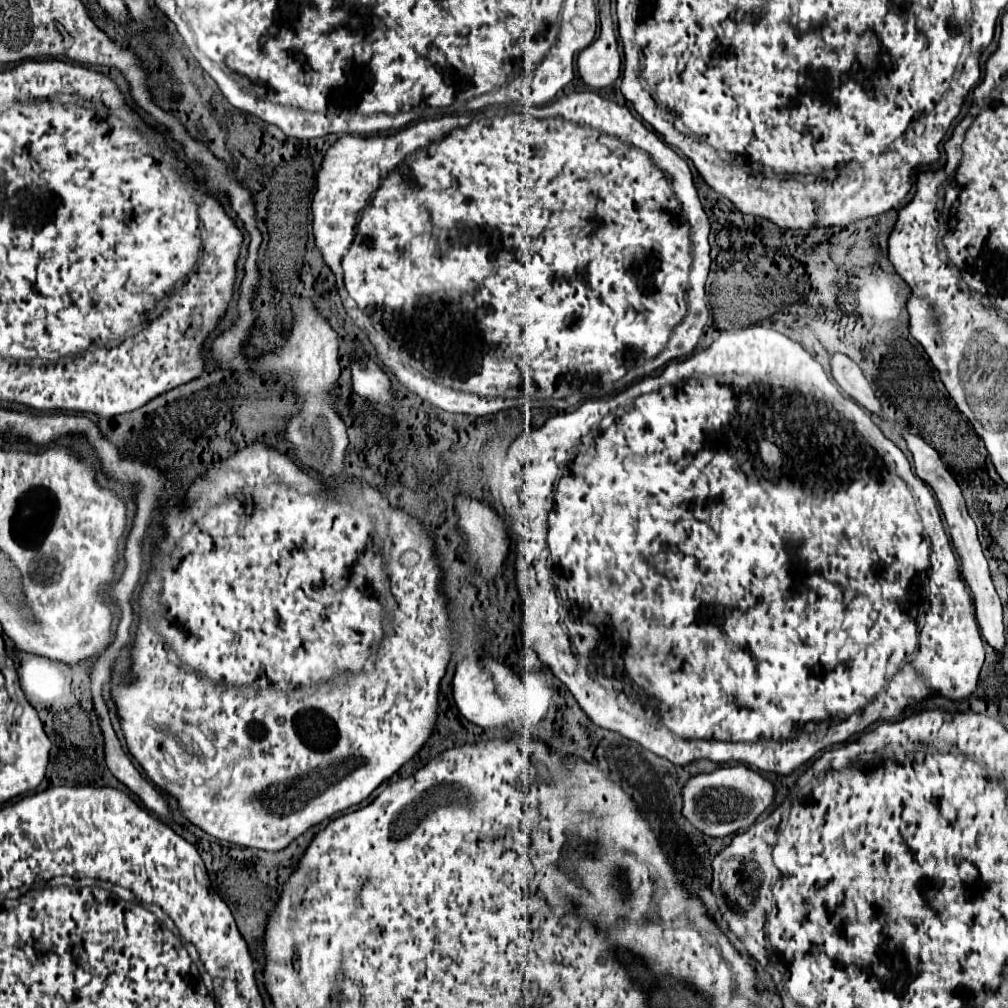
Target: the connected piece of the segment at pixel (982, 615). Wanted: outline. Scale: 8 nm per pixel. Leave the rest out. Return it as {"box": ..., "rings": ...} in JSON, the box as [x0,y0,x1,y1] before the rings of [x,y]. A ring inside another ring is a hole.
{"box":[905,435,1005,655],"rings":[[[905,435],[905,441],[907,441],[907,447],[909,451],[913,453],[913,459],[915,459],[915,471],[917,475],[933,487],[937,499],[939,499],[939,505],[945,513],[945,519],[947,519],[947,525],[949,525],[949,533],[951,533],[951,539],[953,539],[953,547],[957,551],[957,555],[961,557],[961,565],[963,565],[963,577],[967,581],[967,587],[971,589],[971,595],[973,595],[973,607],[975,607],[975,615],[977,615],[977,623],[979,623],[979,629],[981,629],[981,635],[983,639],[995,649],[997,655],[1003,653],[1005,649],[1005,633],[1003,633],[1003,613],[1001,613],[1001,601],[993,589],[993,581],[991,581],[991,575],[989,575],[989,565],[987,565],[987,559],[983,555],[983,549],[981,549],[981,543],[977,539],[977,527],[975,527],[975,521],[969,517],[967,513],[967,507],[965,507],[965,499],[961,495],[961,489],[957,485],[957,481],[953,479],[953,475],[949,473],[949,469],[945,467],[945,463],[941,461],[939,453],[927,445],[921,437],[915,437],[915,435]]]}

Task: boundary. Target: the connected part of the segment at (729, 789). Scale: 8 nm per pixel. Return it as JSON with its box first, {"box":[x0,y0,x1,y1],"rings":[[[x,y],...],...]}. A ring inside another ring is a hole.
{"box":[683,765,775,837],"rings":[[[745,765],[721,767],[713,773],[695,775],[683,787],[683,815],[699,831],[711,837],[727,837],[741,829],[749,829],[759,815],[773,805],[775,787],[769,779]]]}

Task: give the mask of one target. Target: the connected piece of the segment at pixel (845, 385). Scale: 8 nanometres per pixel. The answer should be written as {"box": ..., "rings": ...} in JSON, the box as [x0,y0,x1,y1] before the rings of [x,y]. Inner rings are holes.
{"box":[831,353,883,415],"rings":[[[835,353],[831,357],[831,367],[833,367],[835,381],[841,385],[841,389],[847,395],[851,395],[867,411],[871,411],[875,415],[883,413],[879,399],[875,397],[869,381],[863,377],[863,373],[861,373],[857,363],[853,363],[849,357],[845,357],[841,353]]]}

